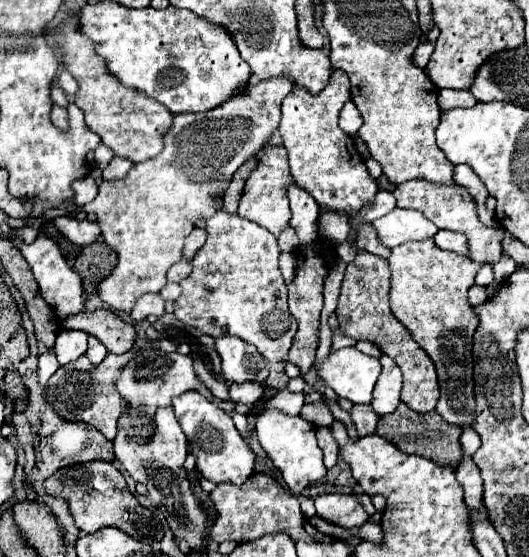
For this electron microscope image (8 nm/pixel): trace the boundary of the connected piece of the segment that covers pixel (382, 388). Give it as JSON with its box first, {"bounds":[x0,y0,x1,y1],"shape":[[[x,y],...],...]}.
{"bounds":[372,355,402,415],"shape":[[[382,355],[380,363],[382,363],[382,373],[374,387],[372,407],[378,415],[384,415],[384,413],[392,413],[400,403],[402,373],[400,373],[398,365],[388,355]]]}

